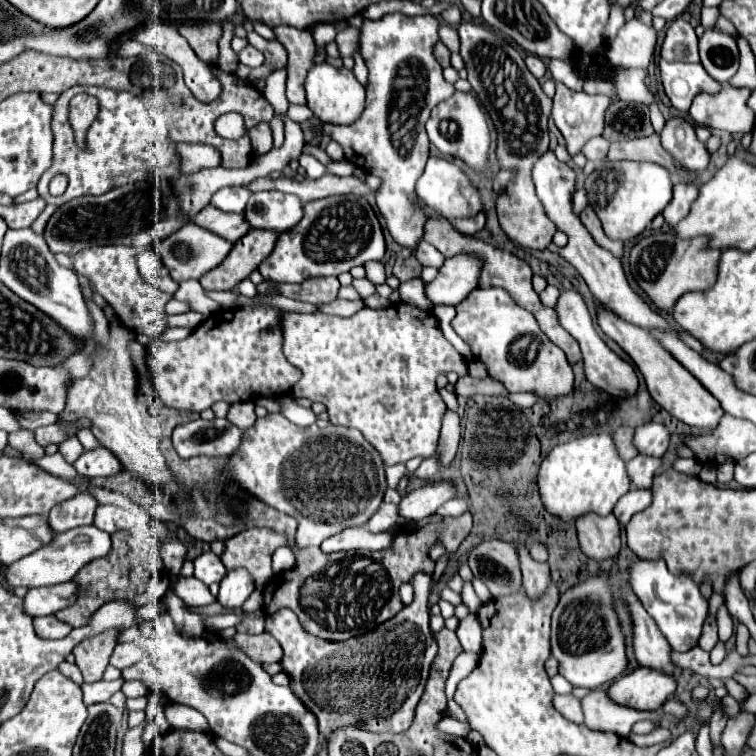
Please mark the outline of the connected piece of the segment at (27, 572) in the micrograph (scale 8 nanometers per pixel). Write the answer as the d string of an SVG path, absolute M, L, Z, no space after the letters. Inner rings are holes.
M95 525L69 529L65 533L57 533L53 537L53 541L43 545L41 549L21 557L13 565L7 565L5 567L5 581L11 587L27 587L27 589L49 587L49 585L57 585L57 583L73 581L73 577L77 575L77 569L81 569L83 565L87 565L89 561L93 561L97 557L105 557L105 551L109 551L109 549L111 549L109 533L97 529Z

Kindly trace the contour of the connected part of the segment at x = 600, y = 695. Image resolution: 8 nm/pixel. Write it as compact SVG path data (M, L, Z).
M605 687L593 689L589 695L581 699L581 709L585 715L585 725L595 731L611 731L621 737L627 737L631 733L633 723L641 719L661 721L657 711L633 711L629 707L617 705L609 701Z

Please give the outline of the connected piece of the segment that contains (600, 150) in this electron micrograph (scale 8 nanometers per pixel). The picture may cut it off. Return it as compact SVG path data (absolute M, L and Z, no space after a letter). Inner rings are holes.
M595 137L585 145L583 155L589 161L603 161L607 157L607 151L609 151L609 141L605 137Z

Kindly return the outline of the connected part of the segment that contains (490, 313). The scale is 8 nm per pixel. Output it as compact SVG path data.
M473 289L457 305L451 327L507 391L531 391L541 399L555 399L573 391L573 369L565 361L565 353L541 333L535 317L517 307L503 289Z

